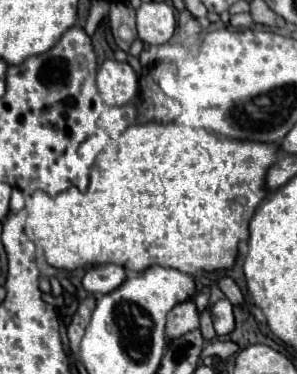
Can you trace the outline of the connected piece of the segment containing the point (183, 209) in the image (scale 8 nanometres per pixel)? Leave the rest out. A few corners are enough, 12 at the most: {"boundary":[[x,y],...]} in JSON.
{"boundary":[[133,124],[25,196],[55,268],[229,270],[277,144]]}

